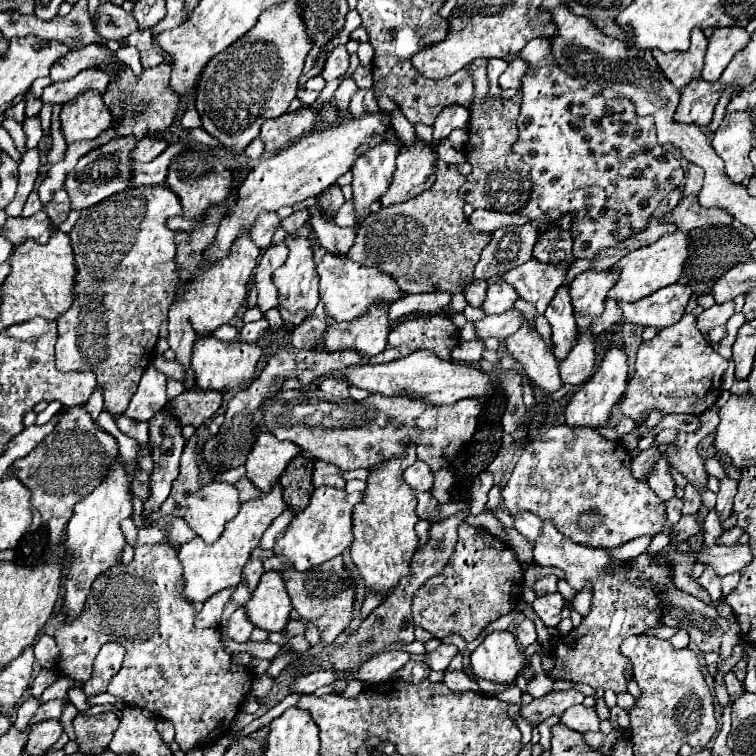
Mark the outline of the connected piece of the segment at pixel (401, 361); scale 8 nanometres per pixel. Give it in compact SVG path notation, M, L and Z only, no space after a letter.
M415 350L409 356L397 358L387 364L365 364L365 366L349 366L339 376L349 386L363 388L371 394L381 396L407 396L421 398L429 404L455 404L463 398L479 398L489 388L489 378L467 364L455 364L449 360L441 360L429 350Z

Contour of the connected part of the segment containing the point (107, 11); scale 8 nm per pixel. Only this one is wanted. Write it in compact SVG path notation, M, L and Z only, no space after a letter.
M105 2L99 4L93 16L93 26L101 38L121 40L127 38L131 32L135 32L135 18L131 18L131 14L125 12L121 6Z

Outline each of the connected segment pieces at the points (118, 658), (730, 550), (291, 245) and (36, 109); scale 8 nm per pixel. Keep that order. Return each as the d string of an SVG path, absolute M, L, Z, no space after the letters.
M105 644L99 652L99 656L95 658L95 668L93 668L93 676L83 684L83 692L85 696L97 696L103 694L107 690L109 680L121 670L125 658L125 650L119 644Z
M747 544L701 546L695 556L695 562L711 566L717 576L725 576L737 570L743 570L743 566L751 562L751 550L747 550Z
M309 220L299 230L295 230L293 234L287 234L287 238L285 238L285 244L289 248L287 262L281 268L277 268L273 274L273 282L279 290L279 306L287 308L291 312L295 312L295 310L313 312L317 302L319 302L319 276L315 272L313 242L309 240L309 234L311 234L311 222Z
M27 90L25 92L25 102L27 102L27 108L25 108L25 116L27 118L31 118L31 116L39 116L39 112L41 112L41 102Z

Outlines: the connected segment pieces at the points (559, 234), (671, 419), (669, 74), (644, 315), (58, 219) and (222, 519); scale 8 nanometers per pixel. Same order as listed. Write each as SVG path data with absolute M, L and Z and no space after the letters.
M569 214L563 216L563 220L559 220L559 224L555 224L549 232L545 232L543 236L539 236L537 244L535 244L535 250L533 250L533 256L541 262L555 262L555 252L561 252L563 250L563 258L565 262L573 262L573 252L571 252L571 246L573 246L573 240L571 240L571 234L569 230L569 224L573 222L573 218Z
M667 414L663 416L663 420L651 430L655 436L666 428L675 428L683 432L695 432L699 430L699 418L691 416L691 414Z
M701 30L691 32L691 46L683 54L663 54L661 50L653 50L653 56L663 72L663 76L681 90L685 84L701 76L703 58L707 50L707 38Z
M669 284L659 288L655 294L637 302L619 302L627 322L637 326L667 328L681 320L685 306L691 298L691 288L683 284Z
M63 188L55 190L51 202L47 202L43 206L43 210L47 210L47 216L55 222L55 226L59 226L69 214L69 196L67 196L67 192Z
M211 482L187 498L183 520L205 542L215 542L223 526L239 512L239 492L225 482Z

